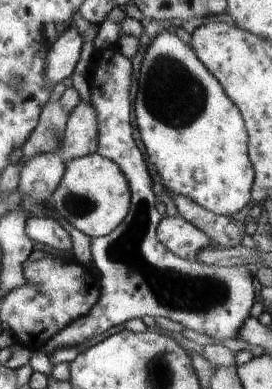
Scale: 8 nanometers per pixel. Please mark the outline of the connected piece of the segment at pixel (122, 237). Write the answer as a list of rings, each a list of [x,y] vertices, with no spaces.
[[[109,46],[96,53],[96,60],[90,74],[85,78],[90,89],[89,100],[97,112],[99,145],[97,152],[104,158],[116,163],[128,181],[131,192],[130,210],[126,218],[110,233],[103,237],[90,237],[91,264],[101,273],[101,295],[88,314],[71,322],[56,336],[53,336],[42,350],[50,356],[58,348],[84,346],[86,340],[104,334],[106,330],[125,324],[130,319],[142,319],[143,316],[164,316],[174,322],[180,322],[185,328],[196,330],[218,340],[239,338],[240,327],[247,321],[250,308],[255,303],[256,294],[252,287],[253,274],[244,266],[223,267],[207,265],[198,261],[189,261],[172,254],[157,237],[157,226],[163,217],[156,209],[156,199],[152,191],[153,181],[146,160],[132,137],[130,127],[130,96],[128,90],[134,72],[129,58],[126,58],[116,46]]]

